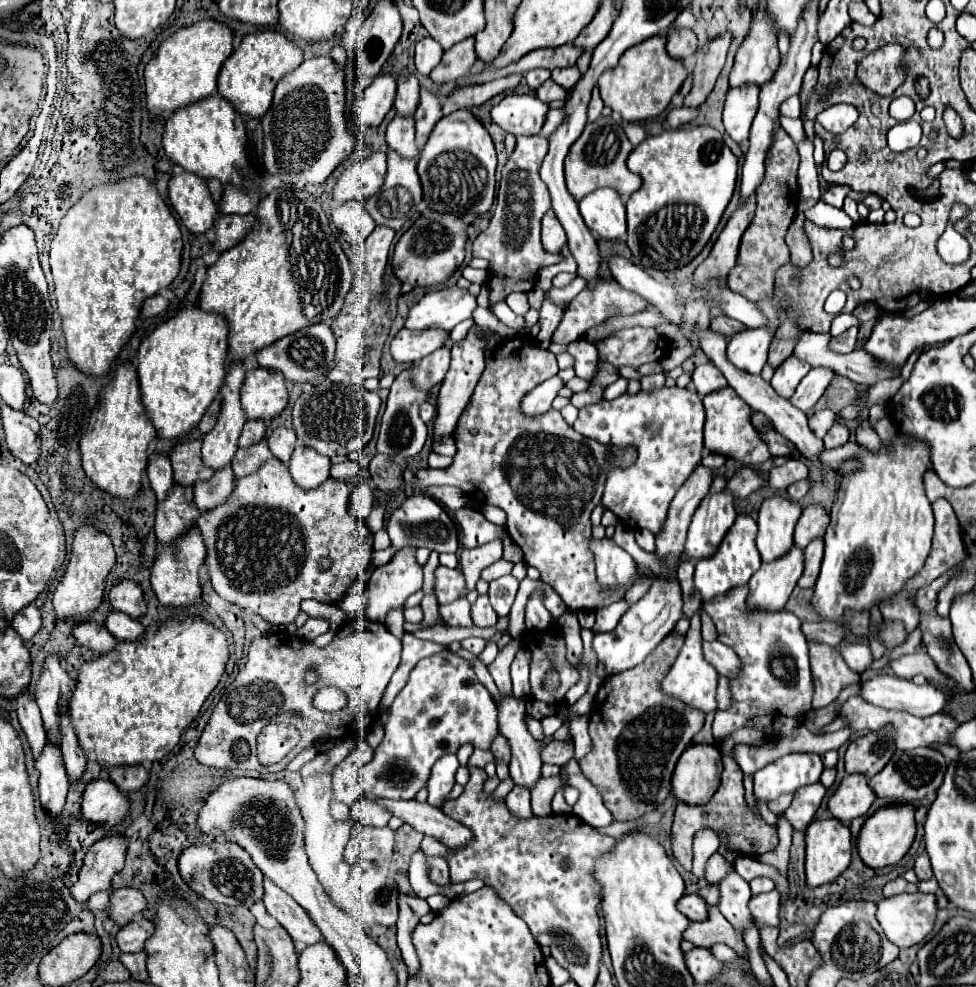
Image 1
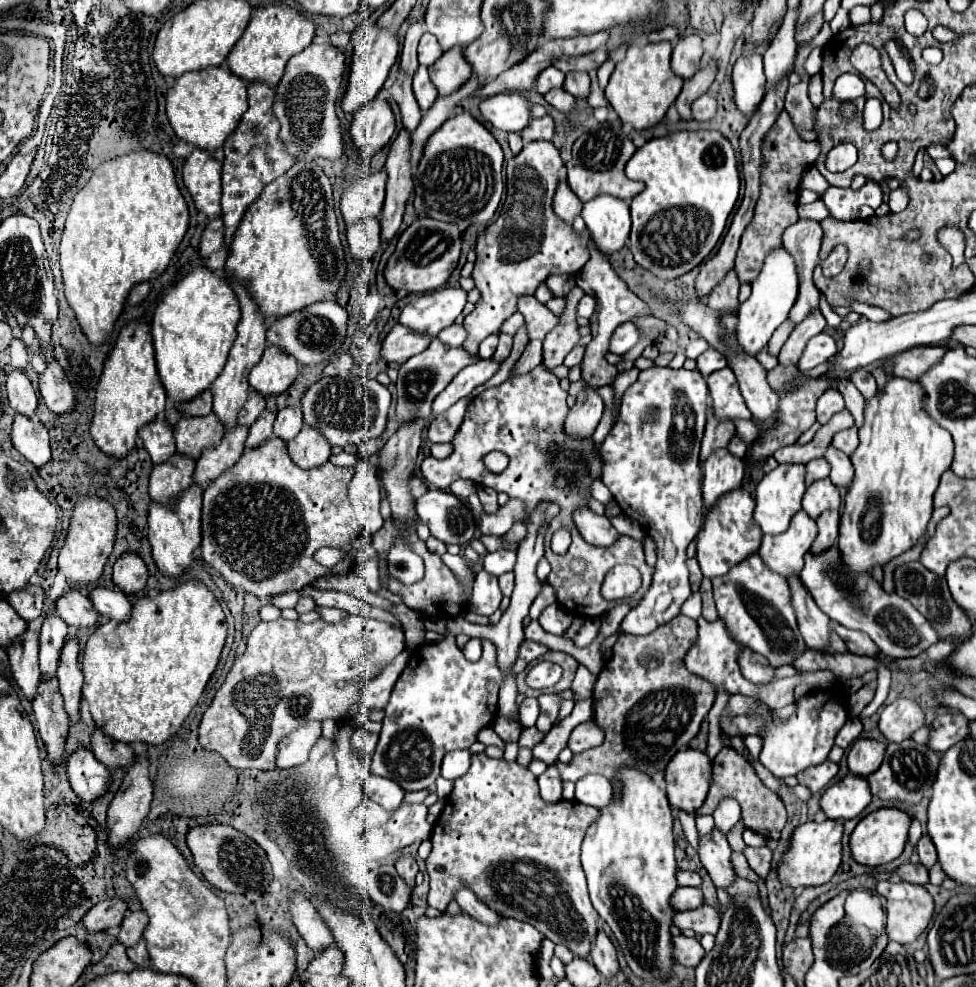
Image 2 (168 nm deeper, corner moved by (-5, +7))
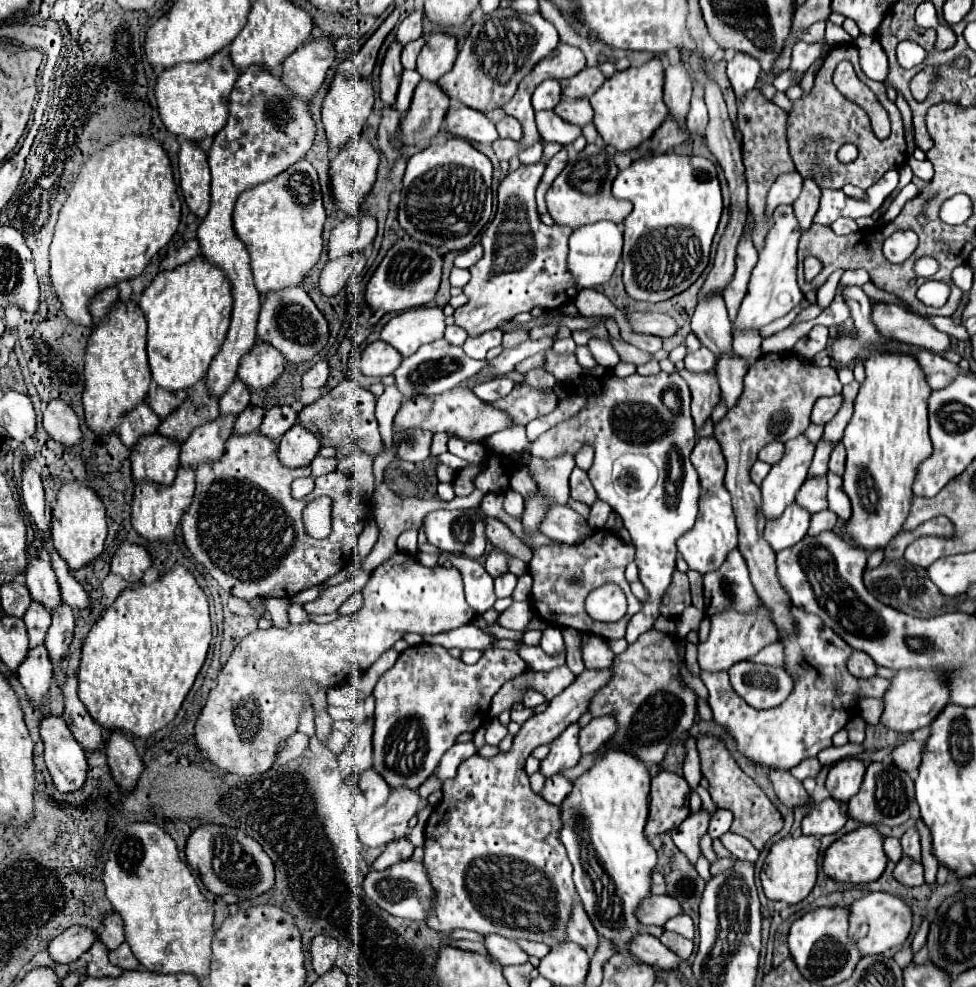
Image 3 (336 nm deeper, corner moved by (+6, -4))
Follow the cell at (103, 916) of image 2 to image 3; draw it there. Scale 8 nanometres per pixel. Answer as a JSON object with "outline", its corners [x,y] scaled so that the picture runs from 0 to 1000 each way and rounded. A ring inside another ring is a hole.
{"outline":[[[71,939],[69,943],[65,943],[60,949],[56,949],[48,964],[50,964],[50,970],[56,974],[56,976],[63,976],[63,978],[71,978],[75,974],[81,972],[81,968],[85,968],[93,957],[95,957],[95,943],[89,943],[89,939]]]}

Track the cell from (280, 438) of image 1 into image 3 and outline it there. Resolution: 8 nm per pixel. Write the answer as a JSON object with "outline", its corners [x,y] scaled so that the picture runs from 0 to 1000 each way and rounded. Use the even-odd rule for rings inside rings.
{"outline":[[[282,410],[272,418],[265,437],[276,445],[286,447],[286,443],[292,437],[296,437],[302,431],[302,427],[304,427],[304,416],[300,416],[296,410]]]}

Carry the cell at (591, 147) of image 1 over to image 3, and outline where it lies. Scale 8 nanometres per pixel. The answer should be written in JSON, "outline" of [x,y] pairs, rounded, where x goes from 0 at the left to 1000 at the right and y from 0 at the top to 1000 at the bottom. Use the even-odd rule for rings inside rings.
{"outline":[[[601,147],[591,161],[581,165],[581,169],[573,175],[565,191],[560,194],[560,214],[571,228],[581,228],[585,232],[593,232],[601,226],[612,224],[628,224],[638,226],[640,220],[647,216],[644,204],[634,204],[626,198],[626,185],[632,179],[634,171],[628,165],[628,159],[614,147]]]}

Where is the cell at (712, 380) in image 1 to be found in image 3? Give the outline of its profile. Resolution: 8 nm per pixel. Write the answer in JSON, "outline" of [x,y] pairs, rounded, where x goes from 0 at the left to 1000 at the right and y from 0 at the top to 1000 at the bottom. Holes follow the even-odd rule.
{"outline":[[[716,352],[702,362],[702,372],[706,376],[726,376],[733,372],[733,360],[724,352]]]}

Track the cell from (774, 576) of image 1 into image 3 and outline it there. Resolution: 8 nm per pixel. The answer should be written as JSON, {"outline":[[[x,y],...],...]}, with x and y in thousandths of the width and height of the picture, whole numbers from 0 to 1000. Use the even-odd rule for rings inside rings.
{"outline":[[[813,508],[798,522],[798,526],[790,526],[790,530],[786,528],[784,546],[788,548],[794,560],[813,554],[815,550],[819,550],[819,546],[823,546],[823,542],[827,542],[829,526],[831,522],[827,520],[827,516],[823,516],[819,510]]]}

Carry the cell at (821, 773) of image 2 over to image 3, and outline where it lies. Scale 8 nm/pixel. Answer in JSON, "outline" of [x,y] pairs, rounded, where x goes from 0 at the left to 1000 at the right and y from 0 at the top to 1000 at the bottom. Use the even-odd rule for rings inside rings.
{"outline":[[[829,767],[829,769],[823,769],[819,775],[815,775],[810,779],[810,785],[815,785],[819,791],[823,791],[827,787],[837,787],[839,781],[841,781],[841,773],[837,771],[837,767]]]}

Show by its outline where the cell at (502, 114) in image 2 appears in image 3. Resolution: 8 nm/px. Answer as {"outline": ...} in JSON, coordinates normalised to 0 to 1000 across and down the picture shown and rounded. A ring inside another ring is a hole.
{"outline":[[[483,108],[460,110],[456,117],[456,133],[468,141],[501,147],[511,139],[507,127],[493,112],[487,112]]]}

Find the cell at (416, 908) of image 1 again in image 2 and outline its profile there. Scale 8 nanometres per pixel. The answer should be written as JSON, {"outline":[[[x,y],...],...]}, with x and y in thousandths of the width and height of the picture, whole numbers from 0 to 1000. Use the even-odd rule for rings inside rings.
{"outline":[[[412,867],[412,869],[406,871],[406,881],[408,881],[408,886],[414,890],[416,898],[418,898],[418,900],[424,900],[424,890],[426,890],[426,886],[428,886],[428,875],[426,875],[426,871],[424,871],[422,867]]]}

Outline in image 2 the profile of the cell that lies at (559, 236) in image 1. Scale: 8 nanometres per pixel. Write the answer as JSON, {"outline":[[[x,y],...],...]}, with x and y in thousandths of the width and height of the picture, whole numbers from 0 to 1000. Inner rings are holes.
{"outline":[[[574,184],[572,186],[572,193],[570,193],[570,199],[568,199],[568,217],[580,225],[580,227],[586,227],[590,219],[594,219],[596,215],[596,205],[592,203],[592,199],[588,199],[588,195],[584,193],[584,188],[580,184]]]}

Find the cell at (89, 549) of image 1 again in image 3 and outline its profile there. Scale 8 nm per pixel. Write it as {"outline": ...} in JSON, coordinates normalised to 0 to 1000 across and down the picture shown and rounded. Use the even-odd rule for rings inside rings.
{"outline":[[[67,489],[58,497],[56,514],[52,520],[52,542],[58,558],[65,562],[65,566],[71,570],[73,579],[79,579],[81,574],[95,568],[108,552],[110,544],[110,526],[108,526],[108,512],[97,502],[93,493],[87,489]]]}

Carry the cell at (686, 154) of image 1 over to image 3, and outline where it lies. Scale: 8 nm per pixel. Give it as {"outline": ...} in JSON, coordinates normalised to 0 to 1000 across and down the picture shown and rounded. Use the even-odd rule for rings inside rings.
{"outline":[[[667,157],[632,177],[628,200],[649,206],[649,214],[638,226],[638,287],[642,299],[651,305],[675,307],[706,293],[726,266],[728,244],[741,214],[735,169],[722,159]]]}

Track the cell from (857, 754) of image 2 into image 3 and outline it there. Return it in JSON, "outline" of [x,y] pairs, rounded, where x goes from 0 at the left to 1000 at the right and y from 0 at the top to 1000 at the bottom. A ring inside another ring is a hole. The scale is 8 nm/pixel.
{"outline":[[[862,769],[858,771],[851,779],[849,779],[849,785],[847,785],[847,801],[851,803],[853,810],[862,812],[862,814],[868,814],[878,801],[880,801],[880,795],[884,791],[884,785],[886,785],[886,773],[880,771],[880,769]]]}

